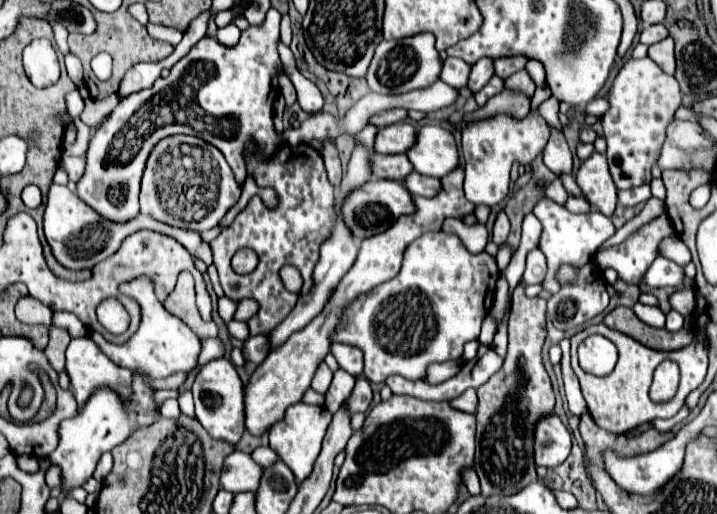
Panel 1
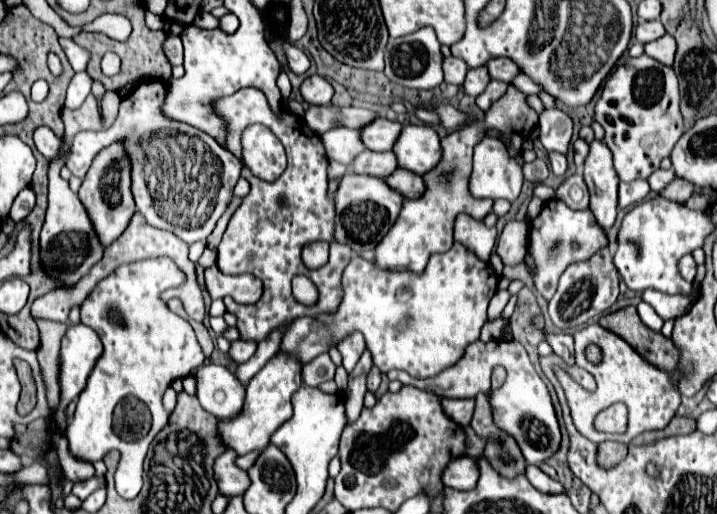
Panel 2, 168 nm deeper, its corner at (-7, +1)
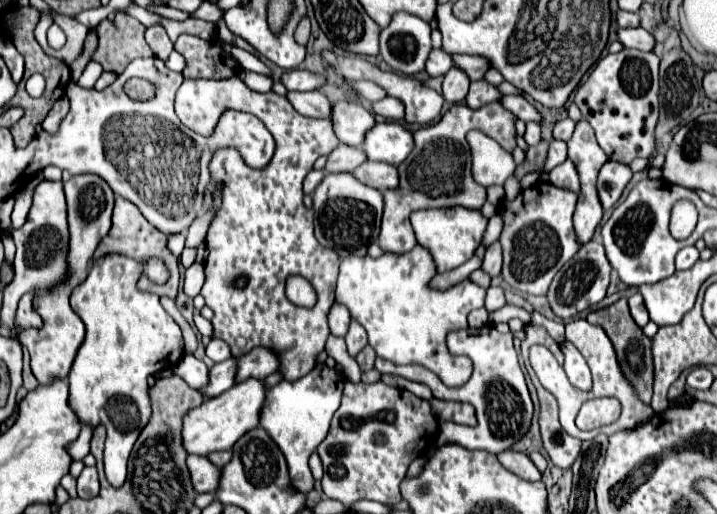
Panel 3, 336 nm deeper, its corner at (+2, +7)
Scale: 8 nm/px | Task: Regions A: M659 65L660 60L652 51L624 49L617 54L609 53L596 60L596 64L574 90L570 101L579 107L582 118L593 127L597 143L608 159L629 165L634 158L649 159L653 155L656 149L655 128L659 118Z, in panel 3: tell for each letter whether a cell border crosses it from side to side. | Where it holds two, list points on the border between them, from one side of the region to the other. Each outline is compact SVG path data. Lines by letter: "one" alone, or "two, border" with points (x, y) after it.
A: one

